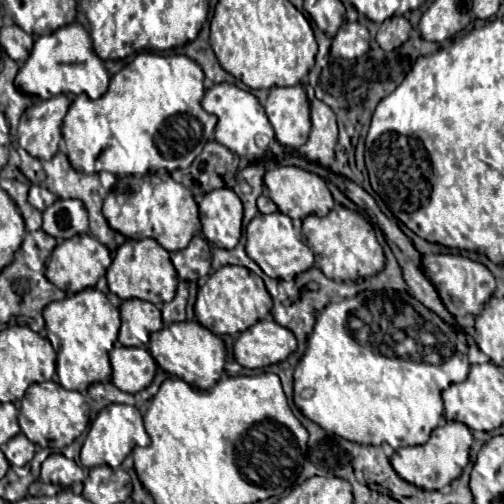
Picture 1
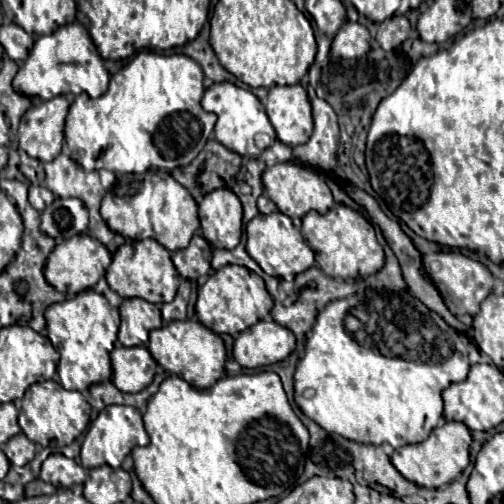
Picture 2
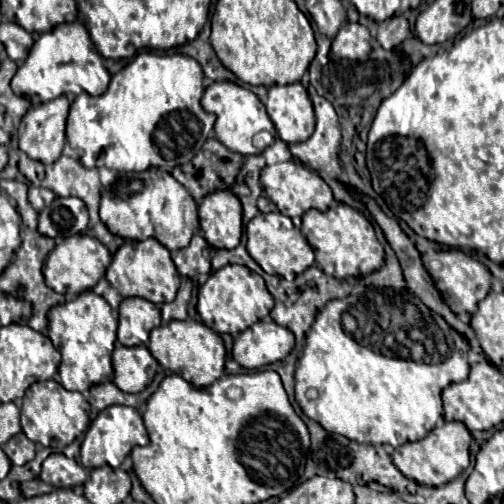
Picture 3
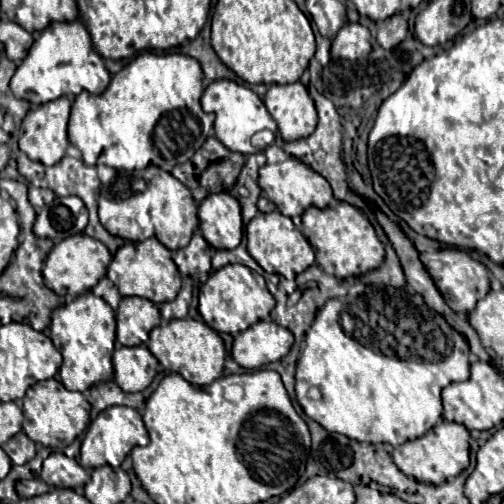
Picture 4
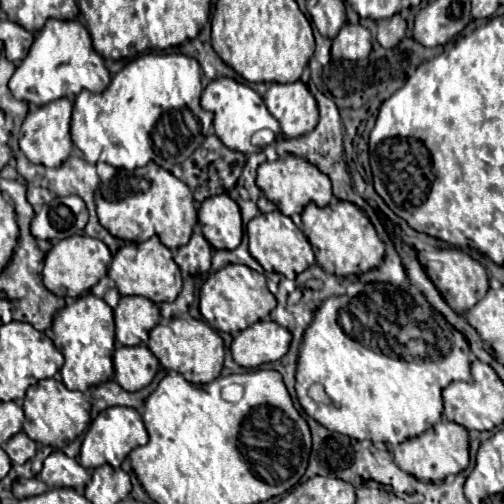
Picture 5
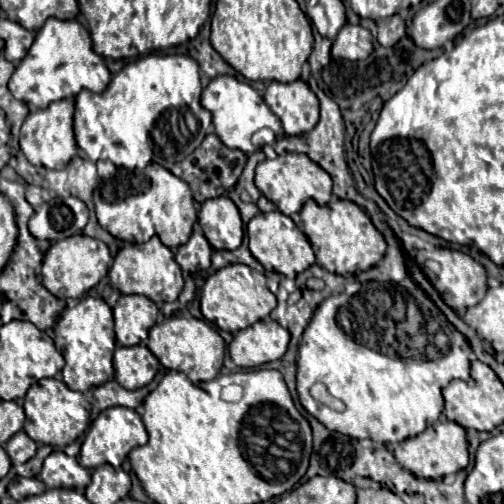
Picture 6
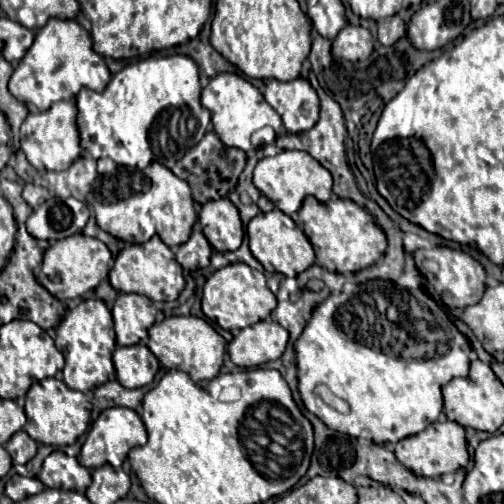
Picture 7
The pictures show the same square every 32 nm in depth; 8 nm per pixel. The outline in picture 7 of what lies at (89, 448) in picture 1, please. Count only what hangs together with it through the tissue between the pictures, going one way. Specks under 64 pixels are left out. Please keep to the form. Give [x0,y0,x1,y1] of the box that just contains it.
[78,406,146,468]

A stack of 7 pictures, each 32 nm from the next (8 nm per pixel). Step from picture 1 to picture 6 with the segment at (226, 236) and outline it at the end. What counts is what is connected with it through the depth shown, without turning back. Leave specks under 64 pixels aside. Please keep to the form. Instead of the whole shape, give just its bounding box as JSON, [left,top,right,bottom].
[198,196,244,250]

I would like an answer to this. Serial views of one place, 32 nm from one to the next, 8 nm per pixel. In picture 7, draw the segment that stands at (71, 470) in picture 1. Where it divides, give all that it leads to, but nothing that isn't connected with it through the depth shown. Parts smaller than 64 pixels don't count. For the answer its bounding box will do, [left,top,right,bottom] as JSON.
[38,450,92,492]

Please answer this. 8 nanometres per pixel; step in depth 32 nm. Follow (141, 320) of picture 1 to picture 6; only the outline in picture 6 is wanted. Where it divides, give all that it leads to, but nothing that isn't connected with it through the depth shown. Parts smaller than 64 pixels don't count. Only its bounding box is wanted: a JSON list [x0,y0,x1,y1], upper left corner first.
[112,294,160,346]

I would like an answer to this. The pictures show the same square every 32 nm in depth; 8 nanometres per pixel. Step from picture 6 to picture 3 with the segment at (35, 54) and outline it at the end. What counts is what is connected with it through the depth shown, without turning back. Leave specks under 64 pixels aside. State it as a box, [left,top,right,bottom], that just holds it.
[12,22,110,102]

